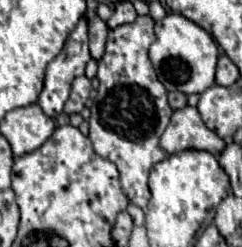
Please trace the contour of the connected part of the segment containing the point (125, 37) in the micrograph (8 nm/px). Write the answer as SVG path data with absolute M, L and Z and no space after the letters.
M138 16L136 22L122 24L122 26L108 32L104 56L98 60L100 88L98 88L98 96L94 100L94 106L90 108L92 114L88 120L90 122L88 138L94 146L94 152L116 164L116 168L120 172L122 192L128 196L128 200L132 204L140 206L142 210L146 210L148 200L150 200L148 172L156 162L166 158L164 150L158 146L158 138L166 130L170 116L172 116L172 108L168 106L168 100L166 100L166 90L164 90L162 82L156 78L156 72L154 72L150 58L148 58L148 46L152 42L154 42L154 20L152 20L152 16Z

